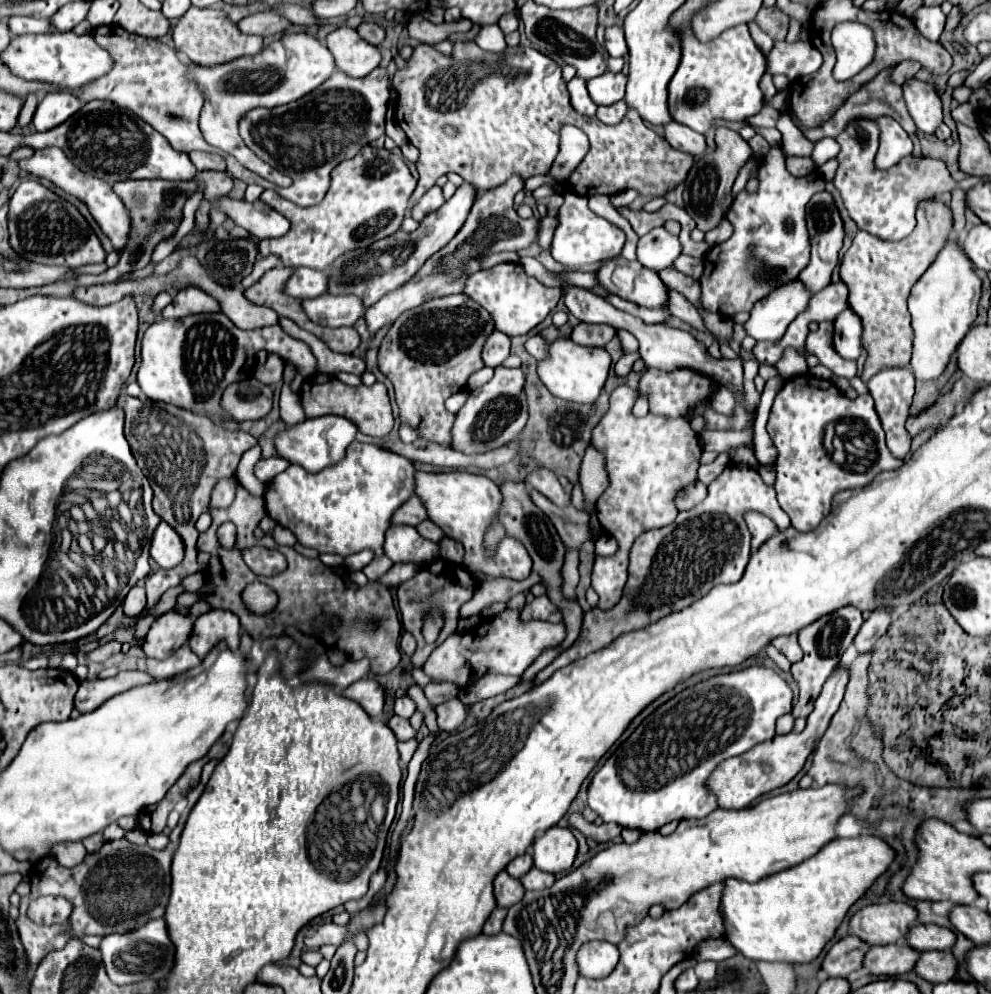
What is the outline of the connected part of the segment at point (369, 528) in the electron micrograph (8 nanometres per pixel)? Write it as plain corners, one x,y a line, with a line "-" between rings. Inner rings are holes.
354,440
346,448
342,462
322,472
312,474
292,464
286,472
270,480
264,492
266,512
274,522
294,532
302,546
338,556
370,548
376,556
382,556
384,532
392,514
414,494
414,472
414,464
408,458

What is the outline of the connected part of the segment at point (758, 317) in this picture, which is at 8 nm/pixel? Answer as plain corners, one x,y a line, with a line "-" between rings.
800,280
778,286
778,290
756,302
754,310
750,312
750,320
746,322
746,332
758,342
778,340
790,322
808,308
810,298
812,292

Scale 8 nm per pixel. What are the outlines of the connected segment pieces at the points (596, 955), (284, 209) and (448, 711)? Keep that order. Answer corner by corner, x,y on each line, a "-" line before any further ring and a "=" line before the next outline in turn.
588,942
586,946
582,946
582,950
578,952
578,968
580,974
586,978
606,978
610,974
610,970
616,968
618,964
618,948
610,942
=
364,146
354,158
342,162
332,170
332,184
324,200
316,206
300,208
274,190
264,190
262,200
270,204
276,212
286,216
292,224
282,238
264,238
259,241
258,249
262,256
278,256
282,266
288,268
314,268
326,270
338,254
346,250
366,248
376,240
394,234
406,214
410,196
416,188
416,180
410,174
406,162
388,152
386,148
=
458,698
448,700
448,702
440,704
440,706
436,706
434,712
436,712
436,716
438,716
438,726
440,726
440,730
444,730
444,732
454,732
454,730
458,730
460,724
462,724
462,722
466,720
466,716
468,716
466,708
462,706
462,702
460,702

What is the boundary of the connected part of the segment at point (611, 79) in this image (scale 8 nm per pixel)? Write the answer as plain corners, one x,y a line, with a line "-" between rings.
606,72
594,80
588,80
588,92
598,106
610,106
624,98
626,82
628,78
622,72
620,74

